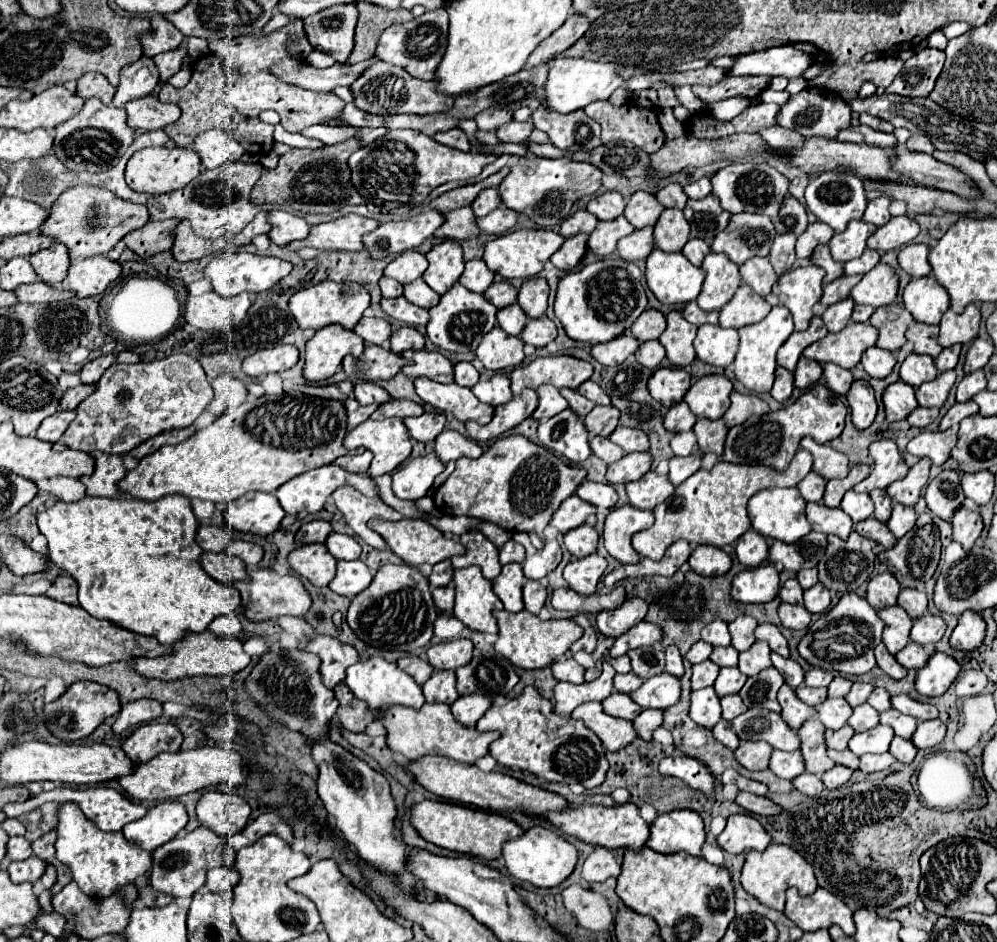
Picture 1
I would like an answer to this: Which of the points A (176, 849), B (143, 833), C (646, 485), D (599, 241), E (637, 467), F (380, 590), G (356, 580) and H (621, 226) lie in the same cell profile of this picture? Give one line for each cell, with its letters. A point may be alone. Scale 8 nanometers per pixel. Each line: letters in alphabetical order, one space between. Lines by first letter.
A
B
C
D H
E
F
G

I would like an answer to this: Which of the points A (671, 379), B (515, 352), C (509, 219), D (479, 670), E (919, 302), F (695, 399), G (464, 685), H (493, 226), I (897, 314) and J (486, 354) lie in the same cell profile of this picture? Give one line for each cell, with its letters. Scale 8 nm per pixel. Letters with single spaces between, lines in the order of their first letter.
A
B J
C H
D G
E
F
I

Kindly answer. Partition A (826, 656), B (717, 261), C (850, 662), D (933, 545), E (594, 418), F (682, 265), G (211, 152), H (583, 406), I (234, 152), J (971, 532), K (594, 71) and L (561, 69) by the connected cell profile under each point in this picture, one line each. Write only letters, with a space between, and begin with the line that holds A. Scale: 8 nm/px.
A C
B
D
E
F
G I
H
J
K L

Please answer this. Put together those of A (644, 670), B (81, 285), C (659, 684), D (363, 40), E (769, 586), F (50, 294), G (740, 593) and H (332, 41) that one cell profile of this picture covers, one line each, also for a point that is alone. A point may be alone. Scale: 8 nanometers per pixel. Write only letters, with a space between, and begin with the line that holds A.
A
B
C
D
E G
F
H

